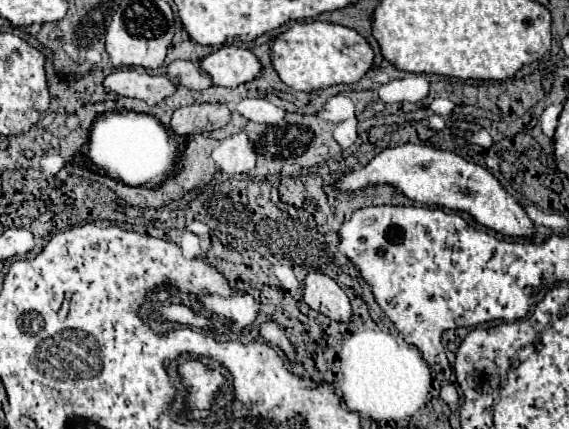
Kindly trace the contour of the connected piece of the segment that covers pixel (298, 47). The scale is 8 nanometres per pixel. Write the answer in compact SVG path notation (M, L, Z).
M298 21L276 35L270 47L270 59L278 77L288 87L308 93L336 83L356 83L370 69L374 51L354 29L322 21Z

